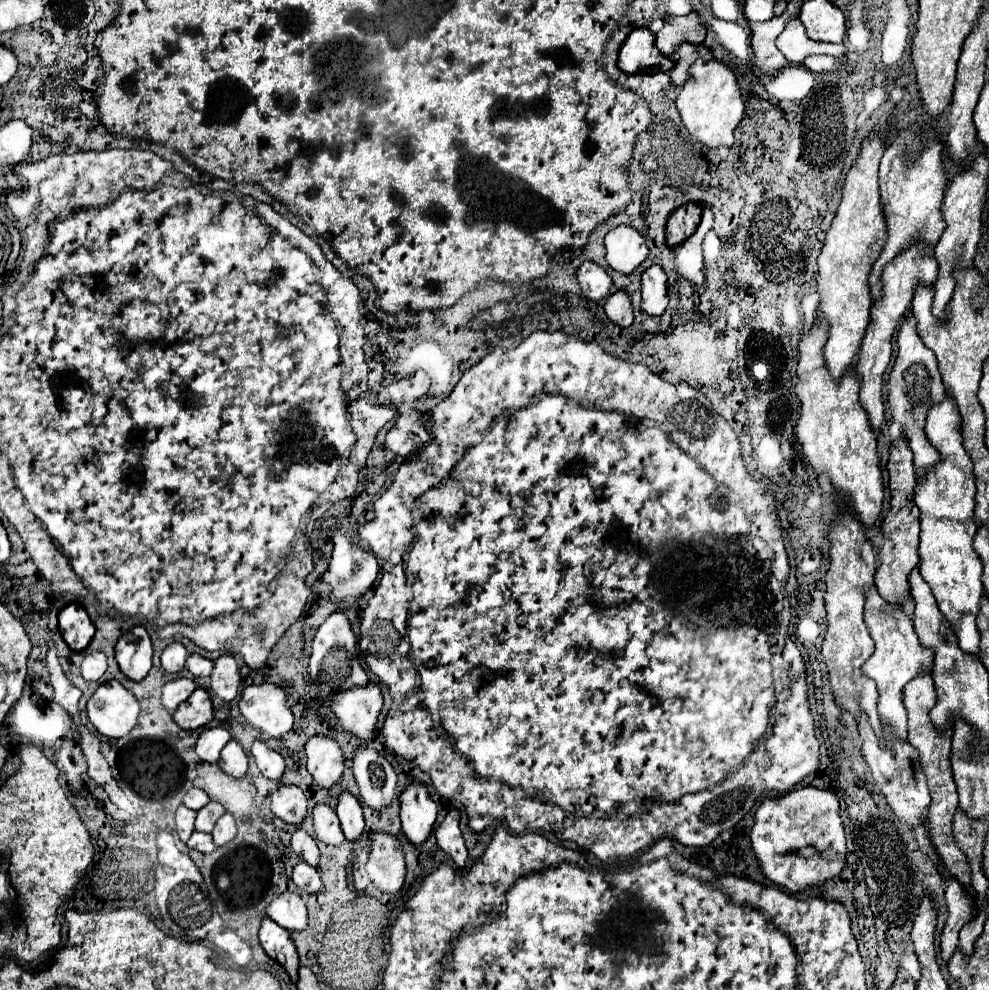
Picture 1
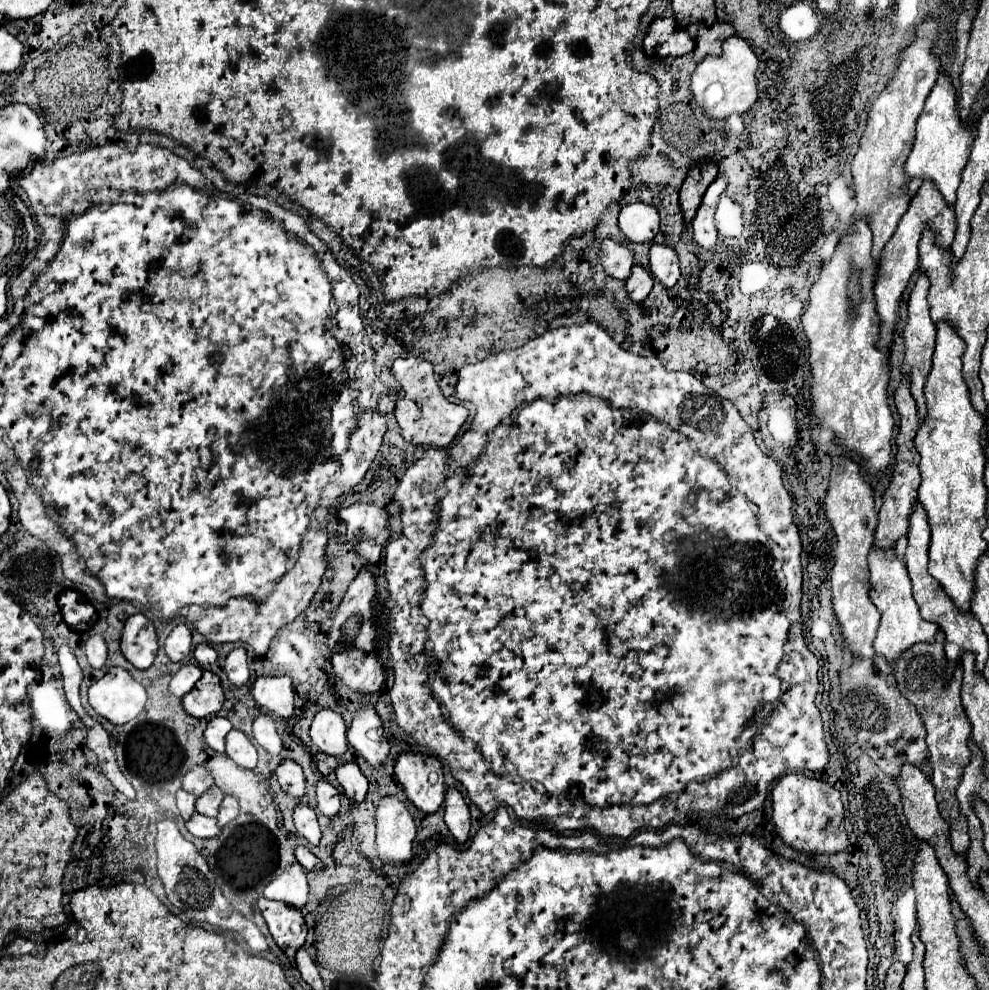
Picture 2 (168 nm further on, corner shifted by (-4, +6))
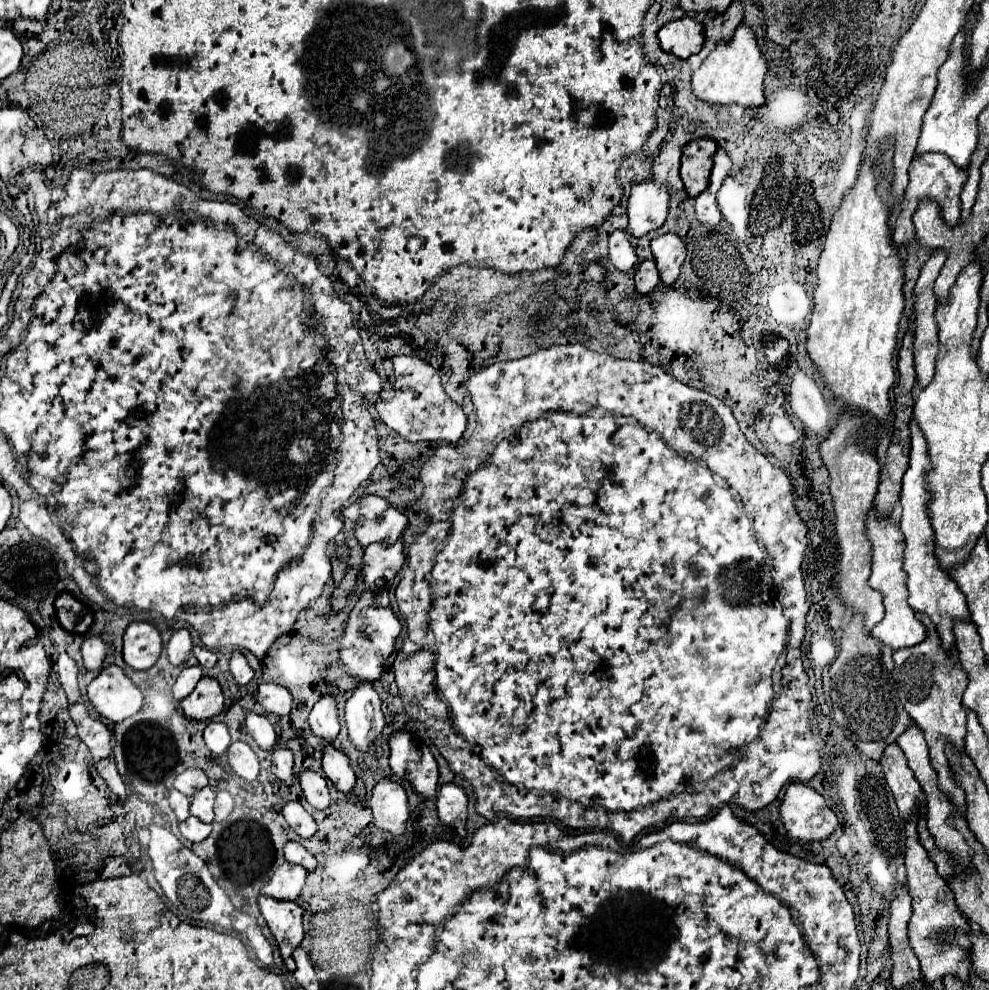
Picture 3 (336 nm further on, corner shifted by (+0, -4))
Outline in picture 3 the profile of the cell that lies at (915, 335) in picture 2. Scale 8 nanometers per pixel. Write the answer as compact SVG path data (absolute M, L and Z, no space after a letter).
M934 252L930 256L930 260L922 266L920 278L914 286L914 320L912 320L912 330L914 330L914 368L916 368L916 388L924 390L932 376L934 376L934 358L938 354L938 328L936 328L936 320L934 320L934 310L936 310L936 296L932 292L934 288L934 280L938 278L938 272L944 264L944 256L942 252Z

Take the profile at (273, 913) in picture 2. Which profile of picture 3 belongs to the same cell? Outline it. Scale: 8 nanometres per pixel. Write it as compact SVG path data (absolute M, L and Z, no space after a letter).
M260 896L258 906L260 906L260 914L266 920L272 936L278 942L286 968L290 972L294 972L296 964L294 964L292 952L300 946L300 942L304 938L302 908L294 902L278 902L268 896Z

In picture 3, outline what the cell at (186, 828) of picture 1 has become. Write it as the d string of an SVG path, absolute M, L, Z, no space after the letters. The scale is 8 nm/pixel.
M174 788L170 790L170 806L172 806L172 810L174 810L174 814L176 814L176 818L180 822L190 816L190 798L180 794L180 792L176 792Z

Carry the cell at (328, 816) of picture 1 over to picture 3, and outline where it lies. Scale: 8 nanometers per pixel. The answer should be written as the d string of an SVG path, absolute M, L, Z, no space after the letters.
M304 770L300 774L300 786L302 786L304 796L312 808L326 810L330 806L330 792L328 792L324 776L310 772L310 770Z

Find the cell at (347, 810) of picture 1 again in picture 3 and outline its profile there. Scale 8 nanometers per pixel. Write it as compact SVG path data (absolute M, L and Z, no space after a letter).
M326 746L324 748L324 758L322 758L322 768L324 768L324 774L332 780L332 784L348 794L352 792L354 784L356 784L356 774L348 762L348 756L344 752L338 752L336 748L332 746Z

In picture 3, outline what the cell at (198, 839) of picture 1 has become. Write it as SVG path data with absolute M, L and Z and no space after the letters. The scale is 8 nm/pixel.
M190 816L188 820L180 822L180 834L190 840L190 842L200 842L200 840L206 840L212 832L212 824L204 824L200 822L198 818Z

